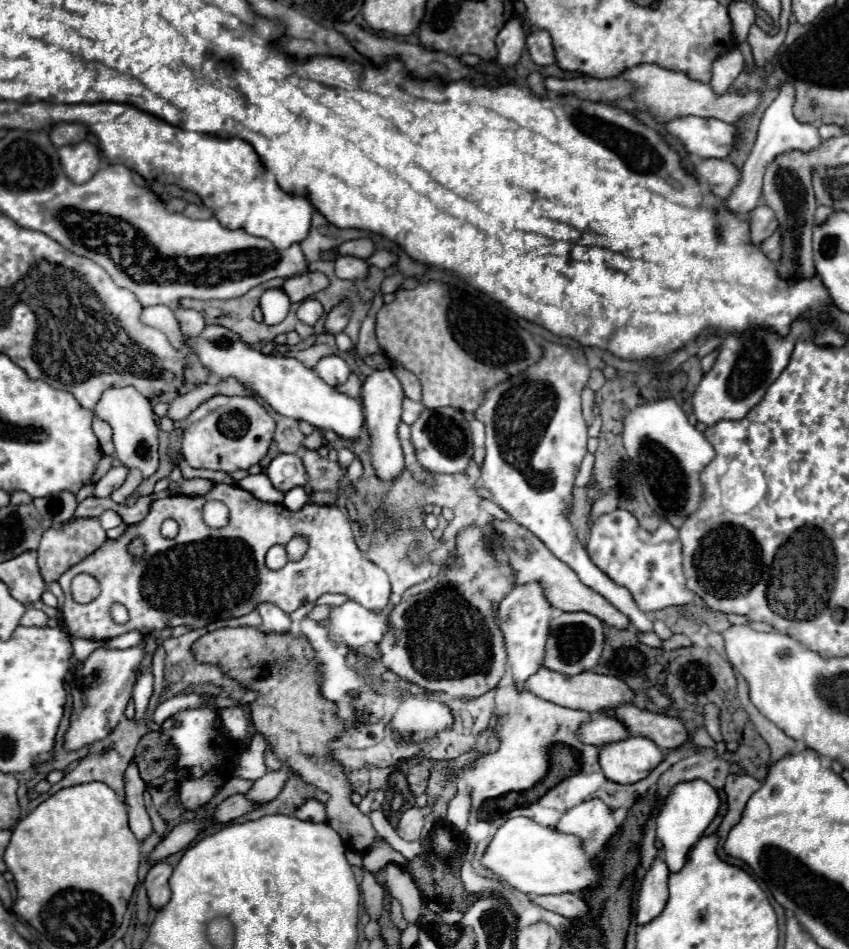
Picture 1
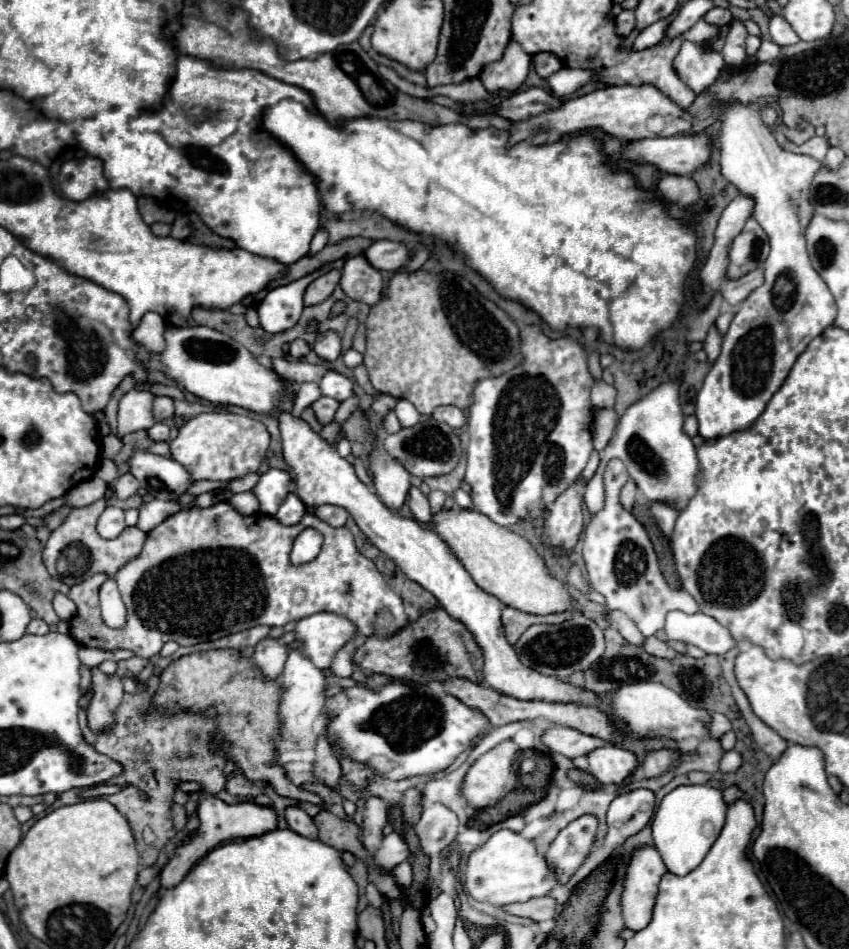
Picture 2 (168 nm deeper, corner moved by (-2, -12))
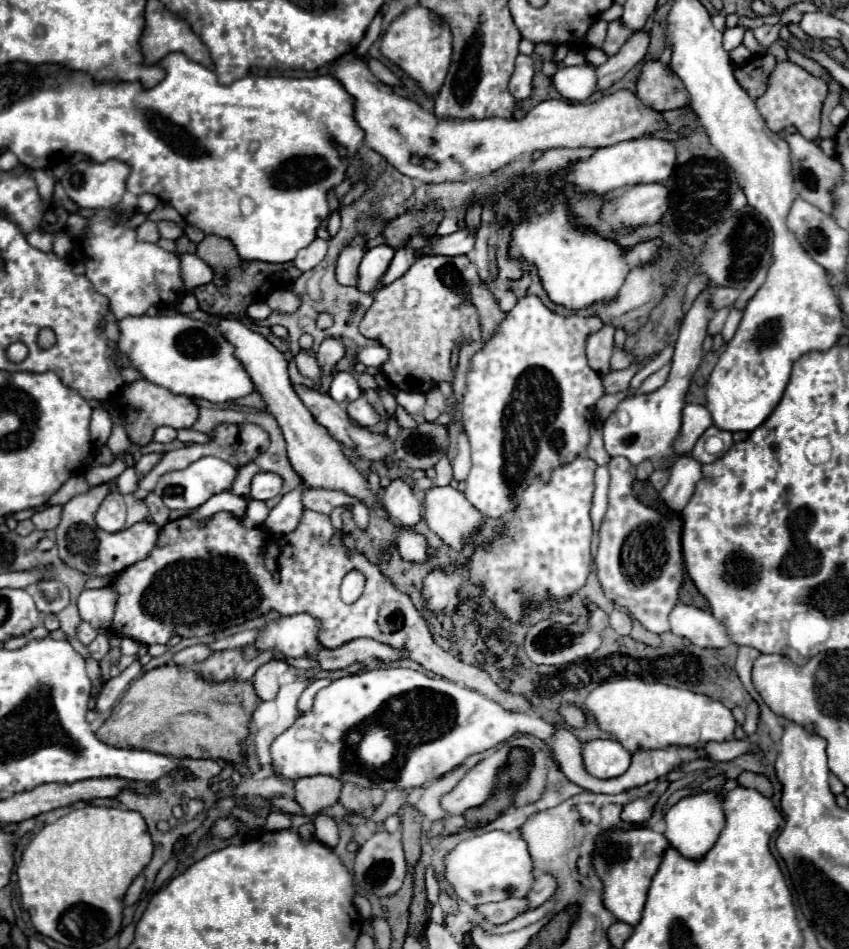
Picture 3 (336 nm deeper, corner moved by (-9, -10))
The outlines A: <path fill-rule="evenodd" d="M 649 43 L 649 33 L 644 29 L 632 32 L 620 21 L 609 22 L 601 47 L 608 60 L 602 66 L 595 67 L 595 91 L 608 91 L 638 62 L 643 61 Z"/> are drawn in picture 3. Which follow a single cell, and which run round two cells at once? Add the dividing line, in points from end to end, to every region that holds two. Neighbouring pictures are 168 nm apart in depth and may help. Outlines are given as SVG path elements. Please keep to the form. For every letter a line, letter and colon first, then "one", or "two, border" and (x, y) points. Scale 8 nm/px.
A: two, border (633, 32), (617, 51), (608, 57)

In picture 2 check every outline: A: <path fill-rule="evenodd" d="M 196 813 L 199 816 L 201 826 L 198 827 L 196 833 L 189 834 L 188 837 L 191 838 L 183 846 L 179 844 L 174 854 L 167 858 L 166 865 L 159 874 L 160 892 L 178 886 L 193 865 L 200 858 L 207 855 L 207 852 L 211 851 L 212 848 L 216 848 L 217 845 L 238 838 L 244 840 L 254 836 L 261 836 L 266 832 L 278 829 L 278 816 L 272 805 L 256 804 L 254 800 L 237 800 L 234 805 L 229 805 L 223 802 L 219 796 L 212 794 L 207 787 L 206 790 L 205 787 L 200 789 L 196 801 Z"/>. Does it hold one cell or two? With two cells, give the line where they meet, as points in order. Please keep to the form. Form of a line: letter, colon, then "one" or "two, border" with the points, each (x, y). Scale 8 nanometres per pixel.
A: one

